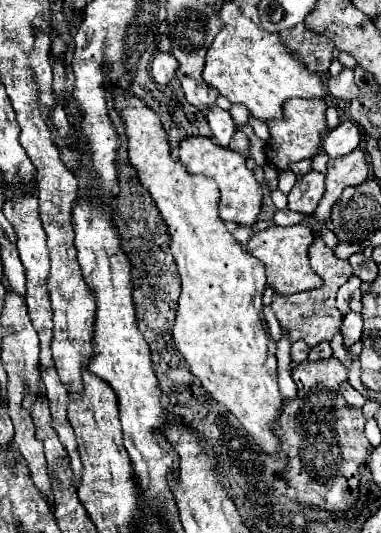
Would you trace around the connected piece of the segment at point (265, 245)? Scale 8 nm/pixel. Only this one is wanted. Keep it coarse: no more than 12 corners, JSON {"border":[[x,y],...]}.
{"border":[[308,226],[256,232],[246,250],[266,264],[268,286],[296,294],[322,286]]}

